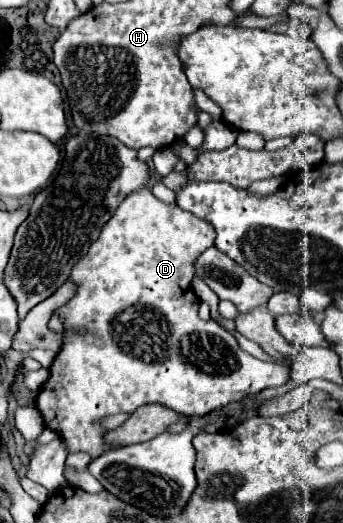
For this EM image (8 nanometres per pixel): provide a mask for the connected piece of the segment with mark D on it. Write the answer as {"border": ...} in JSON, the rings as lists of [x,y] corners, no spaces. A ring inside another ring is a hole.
{"border":[[[144,186],[142,190],[136,190],[132,194],[128,194],[124,198],[124,202],[120,204],[120,208],[114,212],[112,220],[108,220],[108,224],[104,224],[102,232],[100,232],[100,238],[90,246],[88,254],[84,258],[80,258],[80,262],[72,268],[70,272],[70,282],[76,284],[76,294],[62,306],[58,308],[54,314],[62,320],[64,324],[64,342],[62,342],[62,348],[60,352],[56,354],[52,366],[50,366],[50,378],[48,382],[40,388],[38,396],[36,396],[36,408],[44,420],[44,426],[50,428],[52,432],[56,432],[66,450],[72,454],[72,452],[86,452],[90,454],[92,458],[100,456],[105,451],[109,450],[110,447],[106,445],[104,434],[106,430],[100,426],[100,420],[106,418],[106,416],[112,416],[112,414],[118,414],[118,412],[134,412],[138,406],[142,404],[152,404],[152,402],[158,402],[158,404],[164,404],[184,416],[194,416],[194,414],[208,414],[220,406],[226,406],[228,402],[234,402],[234,400],[242,400],[246,398],[248,394],[256,394],[264,388],[274,388],[274,386],[282,386],[290,380],[290,370],[288,366],[282,366],[282,364],[270,364],[270,362],[262,362],[254,356],[250,356],[248,352],[244,352],[236,338],[226,332],[222,326],[218,326],[214,320],[200,320],[198,318],[198,298],[190,286],[192,282],[192,264],[196,260],[196,256],[200,252],[204,252],[208,246],[214,244],[214,238],[216,238],[216,232],[212,228],[212,224],[208,224],[206,220],[200,220],[198,216],[194,216],[192,212],[186,212],[182,210],[178,204],[168,204],[168,202],[162,202],[158,200],[152,190],[148,186]]]}

